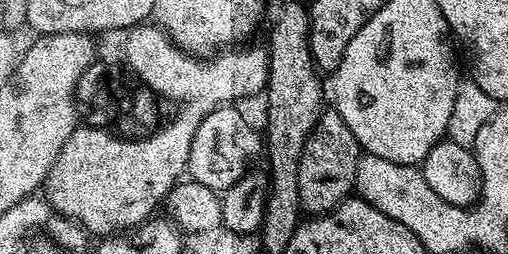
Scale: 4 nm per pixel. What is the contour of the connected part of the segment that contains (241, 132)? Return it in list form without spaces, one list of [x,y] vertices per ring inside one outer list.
[[[226,106],[217,108],[195,130],[195,138],[191,138],[191,154],[189,155],[188,175],[195,182],[203,182],[218,194],[235,186],[250,171],[249,163],[262,151],[263,136],[249,125],[249,120],[240,112],[240,107]]]

